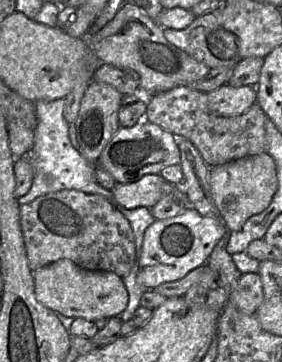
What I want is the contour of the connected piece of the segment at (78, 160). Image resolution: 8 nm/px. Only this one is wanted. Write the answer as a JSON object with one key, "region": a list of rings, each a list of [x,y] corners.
{"region":[[[57,99],[52,101],[36,101],[36,116],[38,125],[36,127],[35,141],[31,148],[31,154],[34,167],[34,180],[30,190],[23,196],[18,198],[20,205],[28,204],[36,198],[56,193],[63,190],[78,190],[88,194],[98,194],[105,197],[112,206],[121,212],[129,221],[135,237],[136,255],[133,267],[130,273],[123,278],[124,284],[128,291],[129,300],[126,309],[121,313],[120,320],[122,322],[133,318],[135,311],[140,307],[140,299],[145,292],[145,288],[137,282],[137,274],[140,266],[140,258],[142,251],[143,238],[146,229],[155,222],[155,218],[151,213],[151,209],[147,207],[139,207],[136,209],[126,209],[121,206],[111,190],[105,189],[95,179],[94,164],[88,162],[82,157],[79,150],[76,149],[69,137],[69,123],[65,120],[63,112],[65,99]]]}

